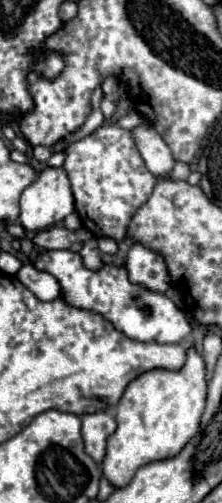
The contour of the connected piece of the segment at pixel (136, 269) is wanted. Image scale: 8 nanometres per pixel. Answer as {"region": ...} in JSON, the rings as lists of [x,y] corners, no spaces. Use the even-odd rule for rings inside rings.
{"region":[[[134,242],[126,258],[128,276],[132,282],[142,284],[156,292],[166,292],[170,288],[170,274],[166,272],[166,262],[158,252]]]}

